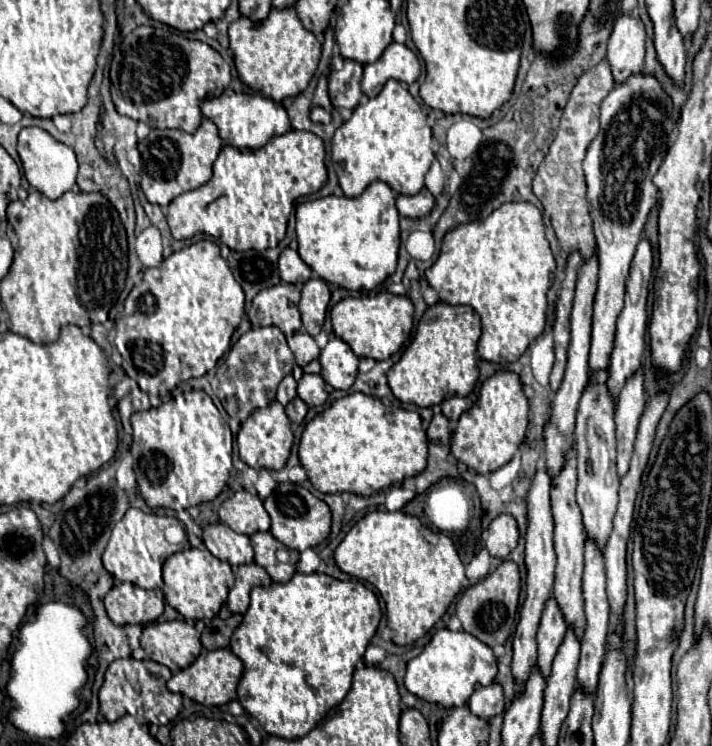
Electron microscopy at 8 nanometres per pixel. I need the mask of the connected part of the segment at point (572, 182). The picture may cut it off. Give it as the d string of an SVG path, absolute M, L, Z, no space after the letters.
M606 58L600 64L592 66L588 72L584 72L584 76L580 76L580 80L578 80L576 88L572 90L570 100L564 108L564 114L560 118L560 128L558 128L554 142L550 144L550 152L544 158L544 162L538 166L538 172L532 182L536 198L542 202L544 212L552 220L558 242L562 244L562 248L568 254L578 248L582 258L592 256L594 248L596 248L596 240L592 236L592 218L590 218L588 200L586 200L582 160L584 160L588 144L592 142L592 138L598 132L600 102L612 88L614 88L614 80L612 80L612 70L608 68Z

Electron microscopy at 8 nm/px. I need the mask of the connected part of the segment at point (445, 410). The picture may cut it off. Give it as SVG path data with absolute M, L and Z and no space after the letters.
M452 396L448 400L442 402L442 414L450 420L456 422L460 418L460 414L464 414L466 410L472 408L472 400L470 398L460 398L460 396Z

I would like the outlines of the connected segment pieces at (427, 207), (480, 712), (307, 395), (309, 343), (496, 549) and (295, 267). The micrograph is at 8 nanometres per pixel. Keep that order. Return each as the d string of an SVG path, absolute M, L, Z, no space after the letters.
M422 188L416 196L398 196L396 198L396 208L400 212L400 216L410 218L410 220L418 220L424 218L434 206L434 196Z
M500 684L490 686L476 686L476 692L468 700L468 708L474 716L484 720L492 720L496 714L504 712L504 696Z
M304 374L298 382L298 396L308 404L308 406L322 406L328 398L326 392L326 382L318 374Z
M296 332L294 336L290 336L288 346L290 346L290 350L292 350L294 358L296 358L296 364L300 368L304 368L308 362L316 360L318 354L320 354L320 348L316 346L314 338L310 334L306 334L306 332Z
M500 514L492 520L486 536L486 548L494 558L506 558L518 544L516 520L508 514Z
M292 248L282 250L278 268L280 268L280 278L288 284L296 284L298 288L302 288L302 284L312 278L312 270L304 264L304 260Z

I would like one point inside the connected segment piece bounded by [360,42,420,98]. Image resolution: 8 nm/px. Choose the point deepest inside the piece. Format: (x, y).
(399, 62)

